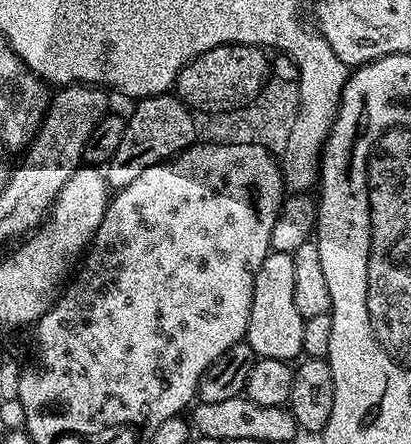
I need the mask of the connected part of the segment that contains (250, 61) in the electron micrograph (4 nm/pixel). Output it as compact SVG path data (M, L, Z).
M221 45L204 51L180 71L176 82L176 96L187 109L199 114L211 108L230 108L253 97L260 85L268 82L268 57L257 45Z

